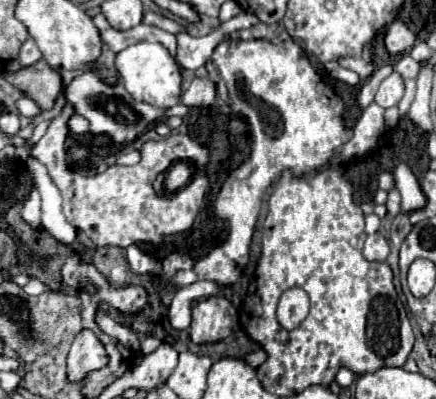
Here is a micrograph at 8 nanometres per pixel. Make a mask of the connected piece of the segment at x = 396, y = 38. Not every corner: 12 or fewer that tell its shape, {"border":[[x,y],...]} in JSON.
{"border":[[397,19],[387,27],[389,53],[405,53],[415,43],[415,33]]}

